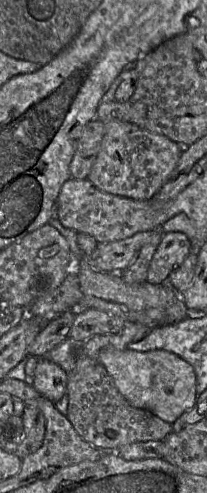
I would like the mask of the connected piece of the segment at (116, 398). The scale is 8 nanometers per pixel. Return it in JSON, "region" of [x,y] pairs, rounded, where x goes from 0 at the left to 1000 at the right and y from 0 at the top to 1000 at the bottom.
{"region":[[[483,736],[329,759],[319,799],[324,850],[401,892],[478,913],[565,915],[585,905],[652,897],[787,895],[831,878],[831,860],[787,854],[720,832],[633,824]]]}

